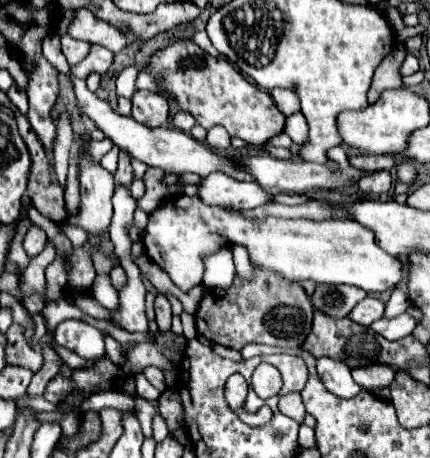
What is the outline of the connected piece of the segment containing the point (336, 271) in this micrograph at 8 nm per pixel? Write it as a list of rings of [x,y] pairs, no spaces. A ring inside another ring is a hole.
[[[177,195],[169,199],[171,203],[165,203],[157,207],[149,215],[149,225],[143,233],[143,243],[153,245],[151,259],[159,263],[159,267],[169,273],[171,281],[181,289],[189,291],[195,285],[201,285],[203,281],[203,255],[215,253],[223,247],[233,245],[245,245],[249,249],[249,257],[257,267],[263,267],[267,271],[281,273],[289,281],[315,281],[315,283],[331,283],[331,285],[355,285],[359,289],[365,289],[367,293],[383,293],[387,289],[395,289],[397,283],[403,279],[403,263],[399,257],[385,253],[377,241],[373,231],[367,227],[361,227],[357,221],[311,221],[311,219],[247,219],[239,213],[233,213],[223,207],[211,207],[201,203],[197,197]]]

